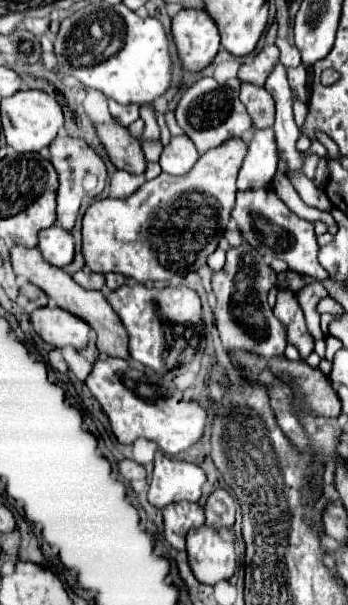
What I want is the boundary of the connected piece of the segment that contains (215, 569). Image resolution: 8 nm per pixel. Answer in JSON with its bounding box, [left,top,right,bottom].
[187,525,237,585]

